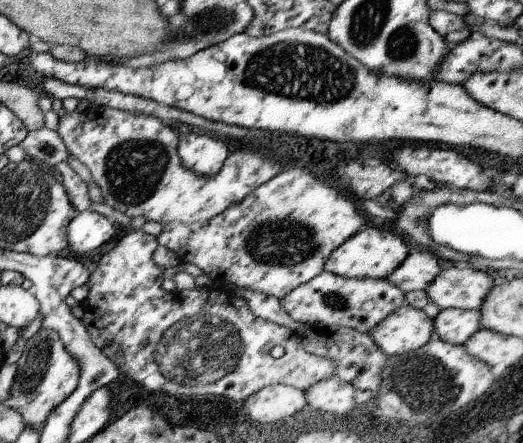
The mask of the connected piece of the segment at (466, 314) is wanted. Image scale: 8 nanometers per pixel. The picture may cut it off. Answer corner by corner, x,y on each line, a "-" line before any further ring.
443,309
433,319
433,333
439,341
449,345
463,345
471,335
481,331
479,311

